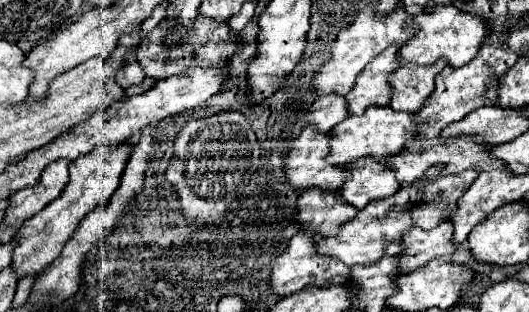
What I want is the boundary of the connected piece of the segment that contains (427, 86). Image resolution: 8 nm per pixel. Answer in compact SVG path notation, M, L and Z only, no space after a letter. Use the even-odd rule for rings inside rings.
M443 59L431 65L401 65L389 77L389 83L393 87L393 97L389 105L395 111L419 111L429 95L435 91L435 75L445 65L447 63Z

